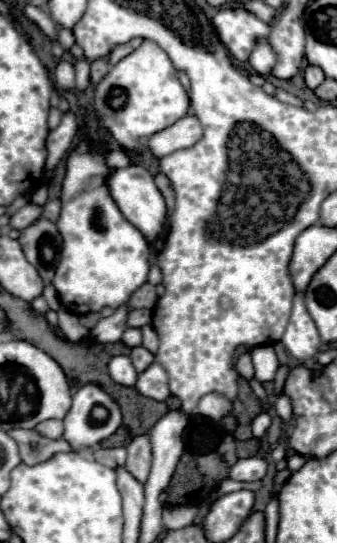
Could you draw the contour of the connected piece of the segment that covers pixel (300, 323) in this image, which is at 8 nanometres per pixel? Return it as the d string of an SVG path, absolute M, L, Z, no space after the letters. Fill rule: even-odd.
M297 292L293 298L293 314L291 314L287 332L283 334L281 342L289 350L289 354L297 358L301 364L315 360L317 354L321 352L317 326L305 308L305 300L301 292Z

